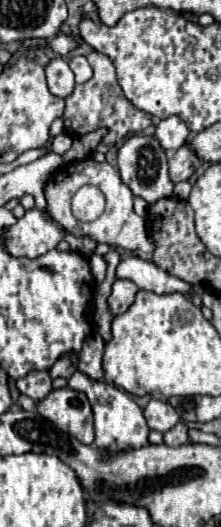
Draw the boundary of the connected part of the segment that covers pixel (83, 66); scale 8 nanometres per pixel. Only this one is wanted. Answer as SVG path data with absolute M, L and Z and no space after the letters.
M82 55L70 59L70 69L72 69L74 75L76 75L76 83L86 83L86 81L92 77L92 67L90 67L90 63L86 61L86 57L82 57Z

